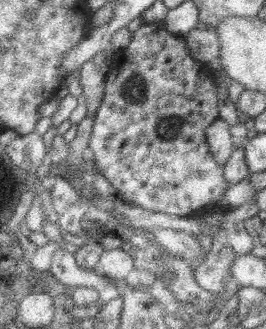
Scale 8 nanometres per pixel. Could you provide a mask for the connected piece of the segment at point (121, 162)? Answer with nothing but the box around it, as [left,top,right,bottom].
[88,22,228,217]

